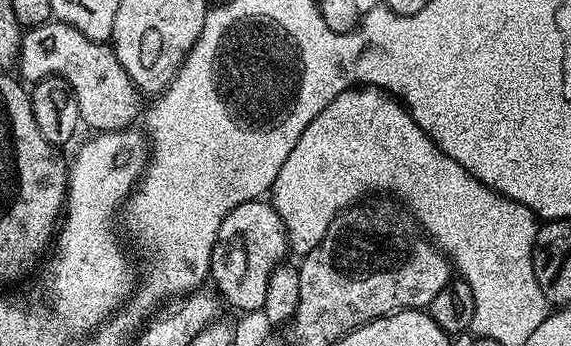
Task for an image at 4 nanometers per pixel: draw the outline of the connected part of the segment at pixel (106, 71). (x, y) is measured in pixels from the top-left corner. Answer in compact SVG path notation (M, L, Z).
M53 21L25 30L20 40L19 67L19 78L24 81L39 81L48 76L62 77L76 98L79 122L84 127L93 127L93 132L122 131L131 128L139 115L141 118L142 92L118 61L115 50L108 43L90 41L90 37L78 33L78 29L70 25Z

